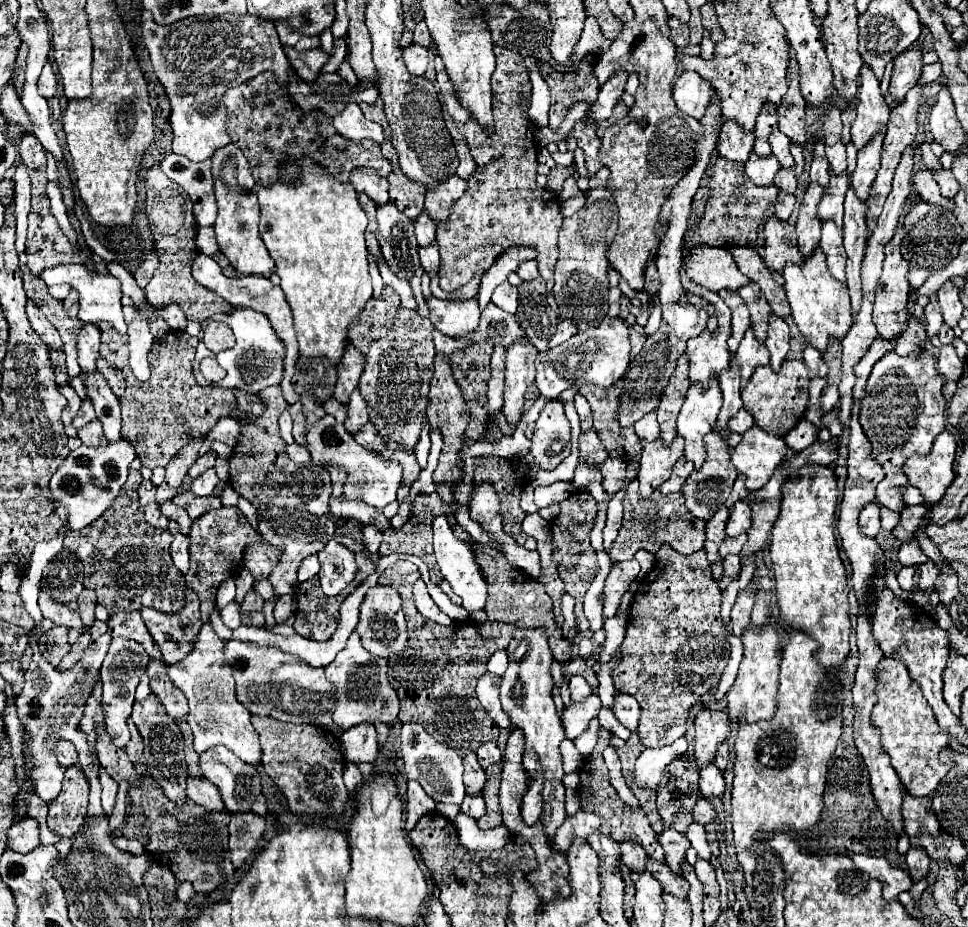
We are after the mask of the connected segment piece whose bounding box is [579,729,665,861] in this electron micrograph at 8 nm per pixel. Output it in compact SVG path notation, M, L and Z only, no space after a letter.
M599 729L599 739L597 739L597 745L593 749L593 753L585 759L585 765L581 767L579 771L579 777L581 777L581 785L579 785L579 795L581 795L581 803L589 809L593 809L599 817L601 817L601 831L609 837L613 837L615 841L623 841L623 839L629 839L629 841L637 841L639 845L645 847L647 855L653 857L653 859L659 859L663 861L663 849L661 845L657 843L657 835L653 833L651 825L649 825L649 819L647 815L643 813L643 809L633 809L629 805L625 805L617 791L613 789L613 785L610 783L609 773L603 759L603 749L609 745L609 739L611 739L611 733L607 729Z

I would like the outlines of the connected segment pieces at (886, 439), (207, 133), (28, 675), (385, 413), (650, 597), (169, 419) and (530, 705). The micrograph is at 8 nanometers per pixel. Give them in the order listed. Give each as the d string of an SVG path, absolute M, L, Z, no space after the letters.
M889 351L881 361L875 363L867 379L859 421L873 445L879 465L885 469L885 479L877 485L877 501L893 511L901 511L905 507L901 499L907 485L903 463L911 455L929 453L935 437L945 429L945 399L941 389L941 375L937 373L935 359L927 351L907 357Z
M143 11L143 41L173 107L173 153L191 161L205 161L217 149L231 143L225 125L227 109L221 101L231 85L241 85L257 73L273 71L277 75L277 83L287 87L291 65L283 53L275 25L249 13L219 17L199 15L161 27L151 21L149 11Z
M33 629L29 633L29 645L33 651L37 651L33 655L33 661L29 665L29 669L25 671L25 687L21 691L21 695L15 699L17 705L17 713L21 723L25 725L25 729L29 729L29 733L33 735L33 741L29 743L29 751L35 763L33 775L35 775L35 793L45 801L51 803L53 797L57 797L57 793L61 791L61 781L63 781L63 769L57 763L55 757L55 745L59 739L67 739L71 741L81 755L81 767L88 778L89 792L89 817L99 817L101 815L101 783L99 783L99 775L101 775L101 764L98 759L91 755L91 747L87 743L87 735L81 731L79 723L83 717L83 709L85 709L85 701L89 697L89 693L93 691L93 685L99 677L99 669L103 663L103 657L107 655L109 649L109 641L111 635L105 633L101 635L97 641L93 641L83 657L75 663L75 667L69 669L69 673L59 673L55 667L47 665L47 661L39 655L37 649L37 639L41 637L39 629Z
M399 309L391 331L379 341L373 341L369 347L365 369L359 381L359 391L369 405L369 415L377 431L401 445L409 445L409 449L415 449L421 433L421 423L425 419L435 357L433 329L433 323L427 317L421 317L417 311Z
M669 545L661 547L655 555L653 569L641 579L633 603L629 607L629 621L625 641L621 645L623 657L613 671L613 681L617 691L633 695L641 705L641 717L637 735L643 747L663 747L671 745L679 737L685 735L685 723L691 707L709 693L721 679L721 673L729 659L729 643L727 643L727 629L721 625L719 617L721 609L721 589L711 575L709 561L705 551L697 551L689 557L679 555Z
M109 329L101 335L101 357L109 361L119 361L127 381L127 391L123 397L119 397L123 417L121 437L133 443L142 465L151 470L159 466L165 467L173 457L173 453L177 453L177 449L185 447L189 441L201 437L203 433L209 433L219 421L219 417L237 411L231 389L201 387L195 381L193 375L195 349L197 349L197 337L191 337L185 331L173 331L157 337L149 351L151 379L139 383L127 365L129 359L127 335L117 333L115 329Z
M521 631L515 633L513 641L507 647L509 653L509 669L503 675L501 683L501 703L503 711L507 713L511 725L515 729L521 729L525 735L525 751L533 749L539 757L539 765L543 771L543 813L541 813L541 825L545 827L547 841L553 843L555 831L563 825L567 813L565 813L565 789L563 789L563 761L559 743L565 739L565 731L561 725L561 719L557 715L555 703L553 703L553 677L549 675L549 667L553 661L551 649L547 645L547 637L537 631Z

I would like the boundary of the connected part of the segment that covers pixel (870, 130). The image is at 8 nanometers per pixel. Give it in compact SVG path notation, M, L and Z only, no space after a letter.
M869 65L861 67L861 85L857 93L857 119L851 125L851 141L857 149L877 133L881 125L889 121L889 107L881 95L879 81Z

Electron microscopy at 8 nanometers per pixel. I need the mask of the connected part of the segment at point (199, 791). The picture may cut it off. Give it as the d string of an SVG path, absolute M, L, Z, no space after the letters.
M187 775L187 799L195 801L197 805L203 805L207 809L223 809L223 801L221 801L221 795L219 795L219 789L207 781L205 777L193 777L193 775Z

